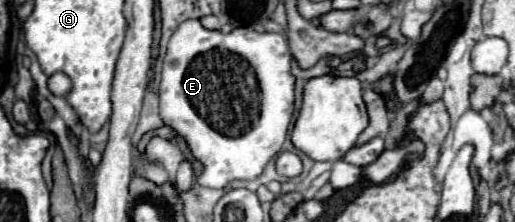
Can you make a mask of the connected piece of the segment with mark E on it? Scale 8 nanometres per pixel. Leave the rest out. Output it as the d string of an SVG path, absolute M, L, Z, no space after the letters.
M188 20L188 22L182 22L178 26L178 30L172 34L172 38L168 42L168 52L166 52L164 62L162 62L162 78L160 78L160 88L158 88L158 94L160 94L160 116L170 128L174 128L188 142L194 158L202 162L204 172L198 178L200 186L224 188L232 180L254 180L254 178L258 178L262 174L264 166L280 152L282 142L286 138L286 130L288 130L290 118L292 118L292 112L294 112L296 78L290 72L290 62L292 62L290 48L288 48L288 42L286 42L286 38L282 34L257 32L251 26L239 26L234 28L232 32L228 32L228 34L222 34L218 30L206 30L200 24L200 20Z

